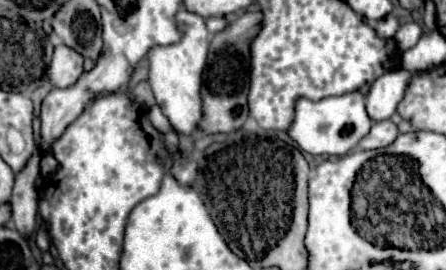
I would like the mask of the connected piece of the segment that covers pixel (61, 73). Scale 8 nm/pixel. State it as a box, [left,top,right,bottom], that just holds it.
[49,45,83,87]

